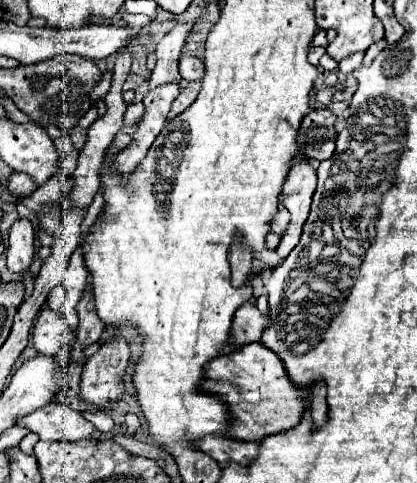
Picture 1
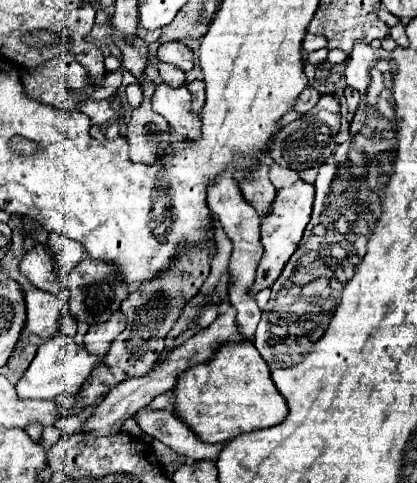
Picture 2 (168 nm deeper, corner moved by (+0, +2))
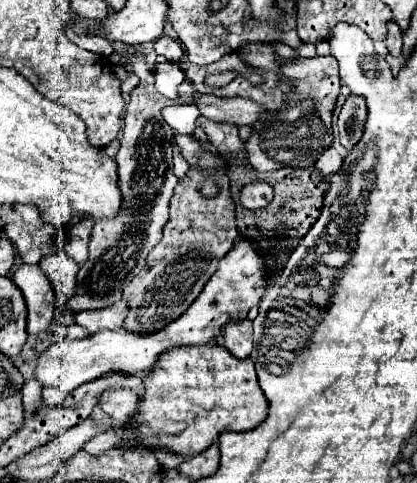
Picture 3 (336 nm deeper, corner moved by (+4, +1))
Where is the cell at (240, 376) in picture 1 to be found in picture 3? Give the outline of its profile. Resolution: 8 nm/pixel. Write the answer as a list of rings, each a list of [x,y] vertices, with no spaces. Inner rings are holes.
[[[202,345],[202,347],[180,347],[170,349],[160,355],[160,363],[152,367],[152,375],[144,381],[144,395],[138,417],[134,417],[128,427],[136,429],[140,443],[136,447],[160,447],[182,457],[202,453],[208,449],[224,429],[250,431],[268,417],[268,401],[258,385],[258,375],[250,357],[236,359],[222,345]]]

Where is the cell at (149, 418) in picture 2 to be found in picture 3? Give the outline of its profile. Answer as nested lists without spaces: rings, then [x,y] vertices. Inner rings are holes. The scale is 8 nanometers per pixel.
[[[108,389],[100,397],[100,407],[114,419],[114,423],[130,423],[140,407],[140,395],[132,389]]]

